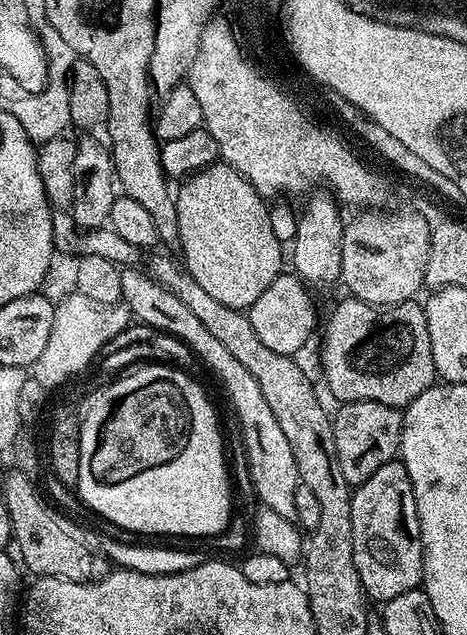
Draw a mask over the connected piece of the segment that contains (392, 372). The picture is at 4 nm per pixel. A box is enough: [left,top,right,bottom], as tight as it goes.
[320,298,437,408]

